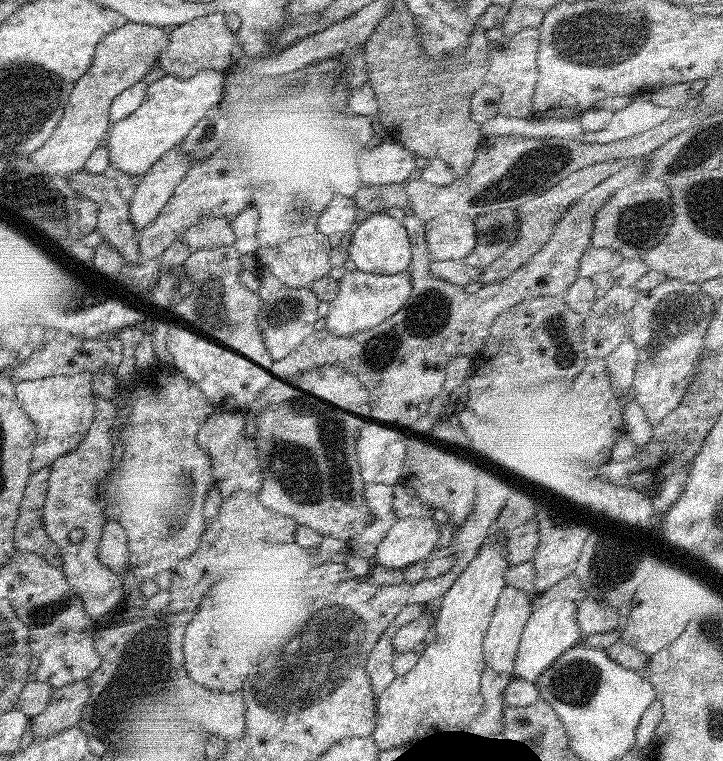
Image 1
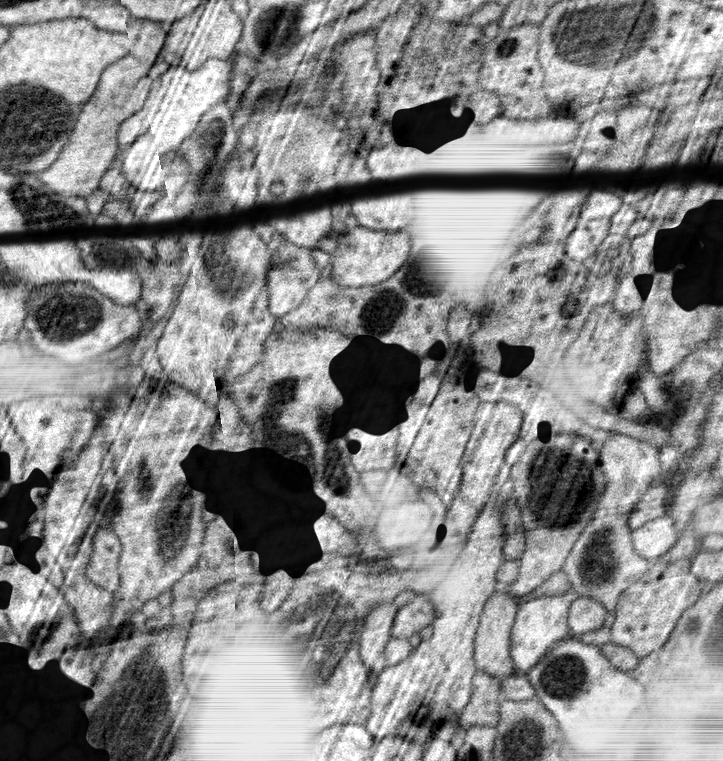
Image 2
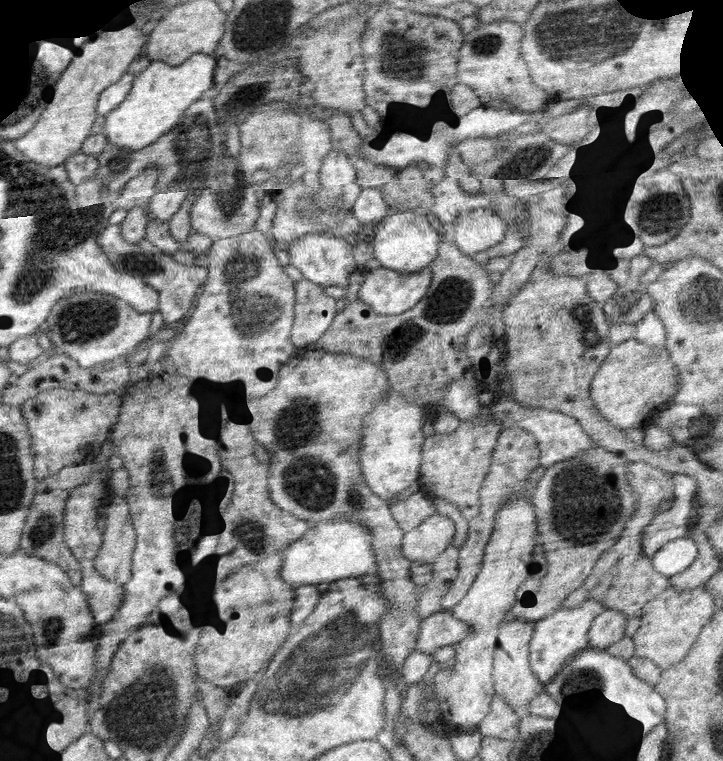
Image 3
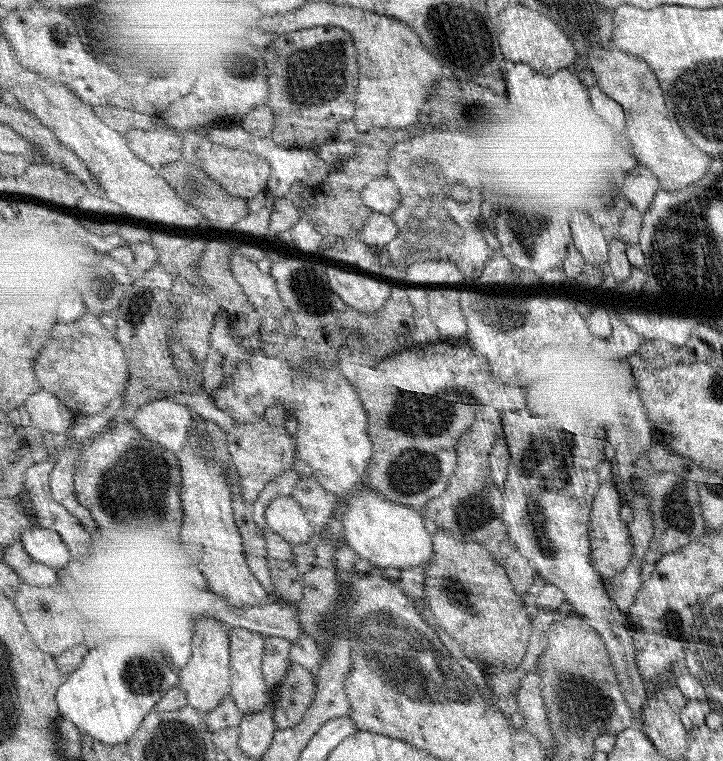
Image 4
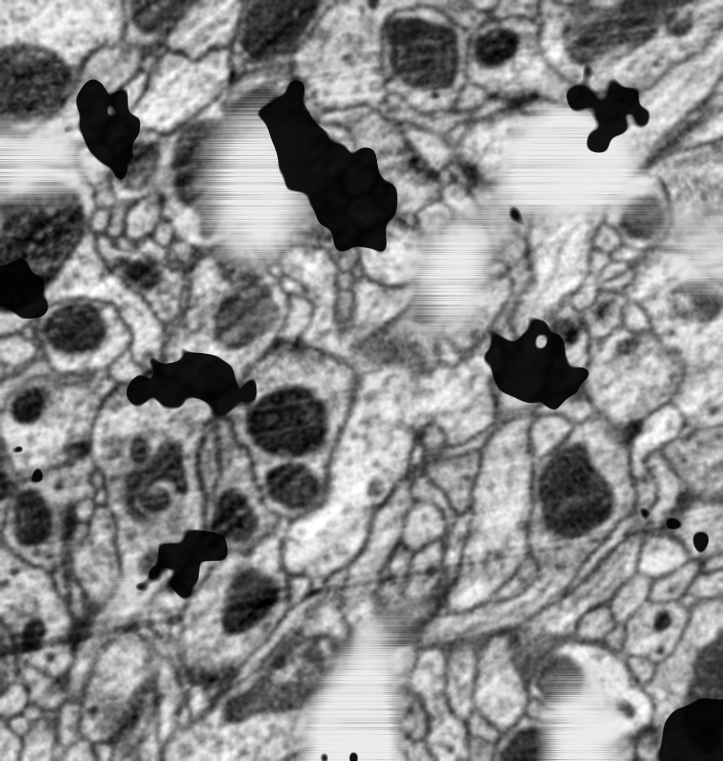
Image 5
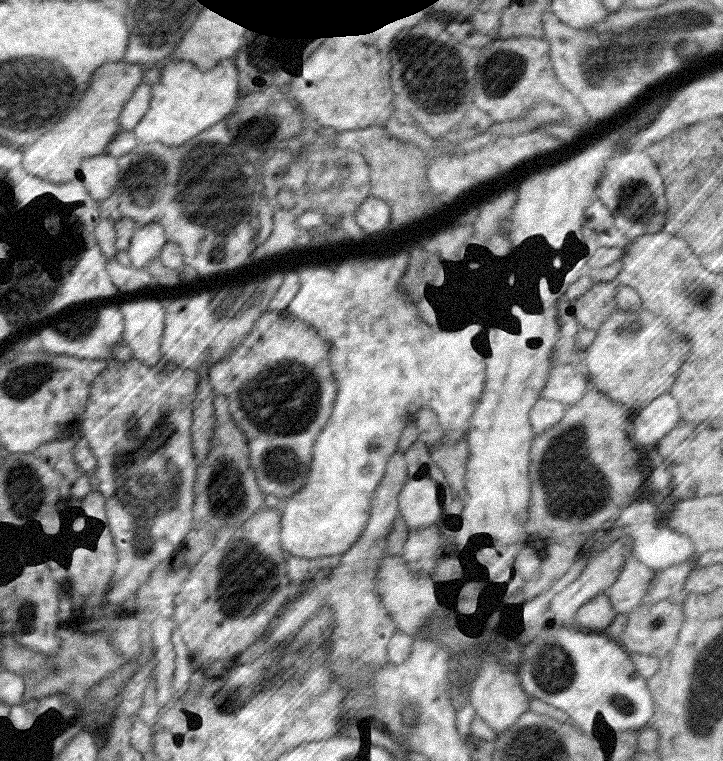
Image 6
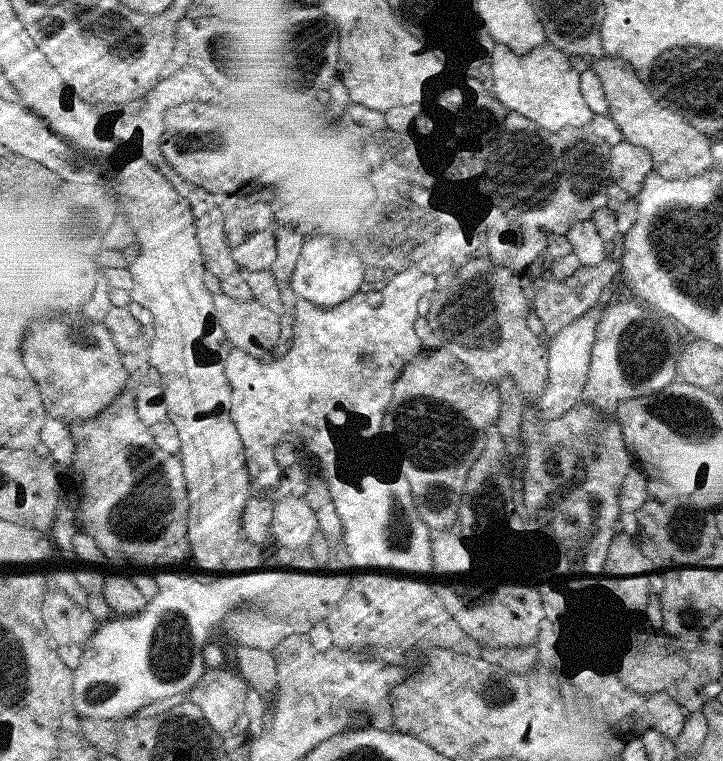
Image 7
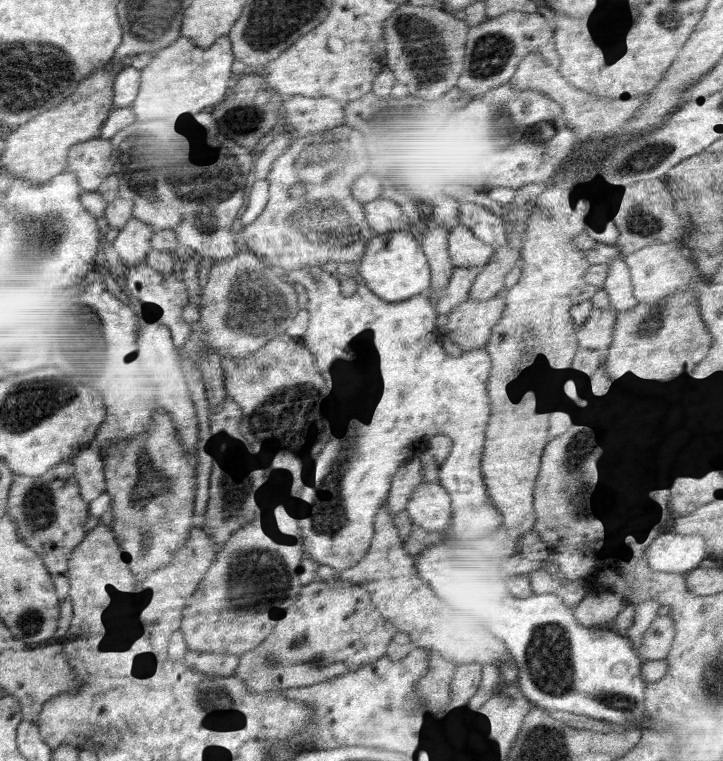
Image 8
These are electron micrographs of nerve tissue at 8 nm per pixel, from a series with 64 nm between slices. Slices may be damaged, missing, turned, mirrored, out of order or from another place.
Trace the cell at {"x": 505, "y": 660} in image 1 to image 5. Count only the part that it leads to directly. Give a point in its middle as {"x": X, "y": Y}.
{"x": 501, "y": 696}

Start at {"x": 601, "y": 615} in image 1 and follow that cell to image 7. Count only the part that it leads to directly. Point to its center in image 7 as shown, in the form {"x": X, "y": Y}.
{"x": 124, "y": 598}

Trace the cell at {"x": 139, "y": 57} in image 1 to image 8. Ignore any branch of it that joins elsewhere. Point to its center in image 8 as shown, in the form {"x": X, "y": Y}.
{"x": 38, "y": 153}

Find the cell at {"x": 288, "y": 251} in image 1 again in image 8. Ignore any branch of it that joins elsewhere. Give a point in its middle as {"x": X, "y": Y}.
{"x": 395, "y": 387}

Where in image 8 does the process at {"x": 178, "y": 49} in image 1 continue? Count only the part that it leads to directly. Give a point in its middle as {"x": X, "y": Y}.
{"x": 214, "y": 12}

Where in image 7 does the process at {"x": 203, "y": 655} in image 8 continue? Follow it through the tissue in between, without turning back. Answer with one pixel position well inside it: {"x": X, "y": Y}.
{"x": 520, "y": 659}

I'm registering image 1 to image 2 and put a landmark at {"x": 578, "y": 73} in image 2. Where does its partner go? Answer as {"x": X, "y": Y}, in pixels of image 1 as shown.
{"x": 574, "y": 75}

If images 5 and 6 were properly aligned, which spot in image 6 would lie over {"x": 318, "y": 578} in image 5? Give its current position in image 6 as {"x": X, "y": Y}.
{"x": 313, "y": 565}

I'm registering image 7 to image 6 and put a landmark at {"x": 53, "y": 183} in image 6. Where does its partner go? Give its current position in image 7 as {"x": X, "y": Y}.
{"x": 674, "y": 175}

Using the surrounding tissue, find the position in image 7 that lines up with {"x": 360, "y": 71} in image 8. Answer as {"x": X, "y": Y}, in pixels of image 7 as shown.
{"x": 362, "y": 75}

